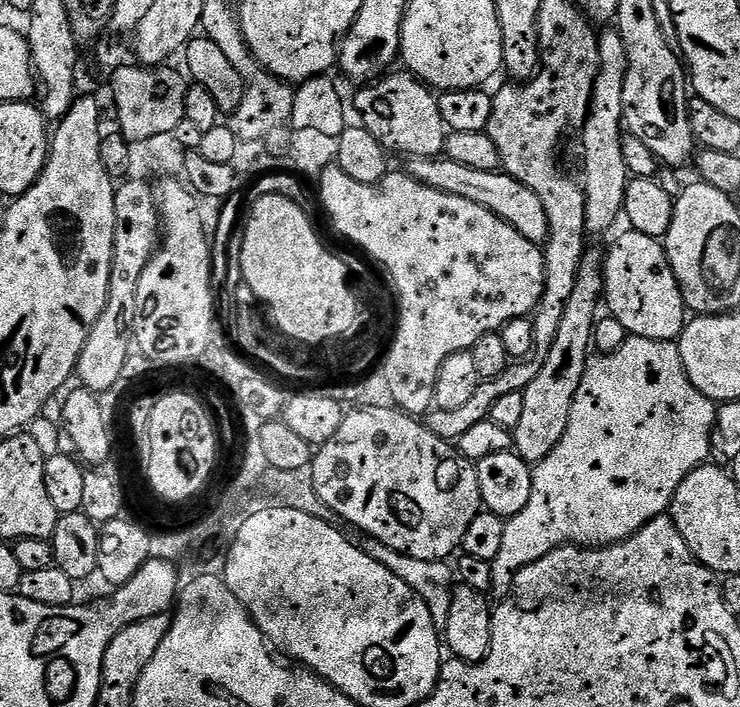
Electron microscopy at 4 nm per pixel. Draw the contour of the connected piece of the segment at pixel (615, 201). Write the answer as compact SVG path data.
M608 26L598 36L598 78L594 82L592 101L580 140L584 143L584 176L582 187L586 198L586 226L589 233L608 232L621 219L626 198L626 186L630 179L628 160L624 157L624 95L628 55L624 39L615 27Z

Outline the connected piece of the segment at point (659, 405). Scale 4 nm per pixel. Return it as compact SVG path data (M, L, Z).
M629 335L612 352L591 357L582 374L582 386L574 394L570 422L562 442L546 454L532 474L530 502L522 514L506 521L502 547L492 565L491 595L503 598L512 590L514 578L523 568L546 558L556 548L604 548L633 536L654 518L665 515L682 482L701 464L709 463L712 438L717 431L718 404L698 390L684 369L676 340L655 340Z

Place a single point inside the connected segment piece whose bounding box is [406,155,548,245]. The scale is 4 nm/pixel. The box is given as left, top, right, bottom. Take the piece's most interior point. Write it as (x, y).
(498, 192)

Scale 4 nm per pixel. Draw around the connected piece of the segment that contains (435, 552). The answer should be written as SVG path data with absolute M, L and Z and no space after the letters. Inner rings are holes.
M372 404L369 408L365 406L356 406L345 415L342 426L338 426L338 430L334 434L334 438L330 438L322 445L315 449L312 462L310 465L313 474L313 486L317 491L318 498L322 500L333 511L343 523L353 524L356 528L366 530L366 534L370 534L374 538L378 538L386 546L390 546L399 552L410 554L414 558L422 558L423 560L442 560L447 561L448 555L452 551L459 549L463 545L466 538L466 529L470 527L470 522L474 522L474 518L482 511L480 503L480 491L478 490L478 474L473 461L460 454L459 451L449 441L438 438L428 429L427 423L421 422L415 416L409 416L407 412L401 412L395 406L387 406L383 408L380 404Z

